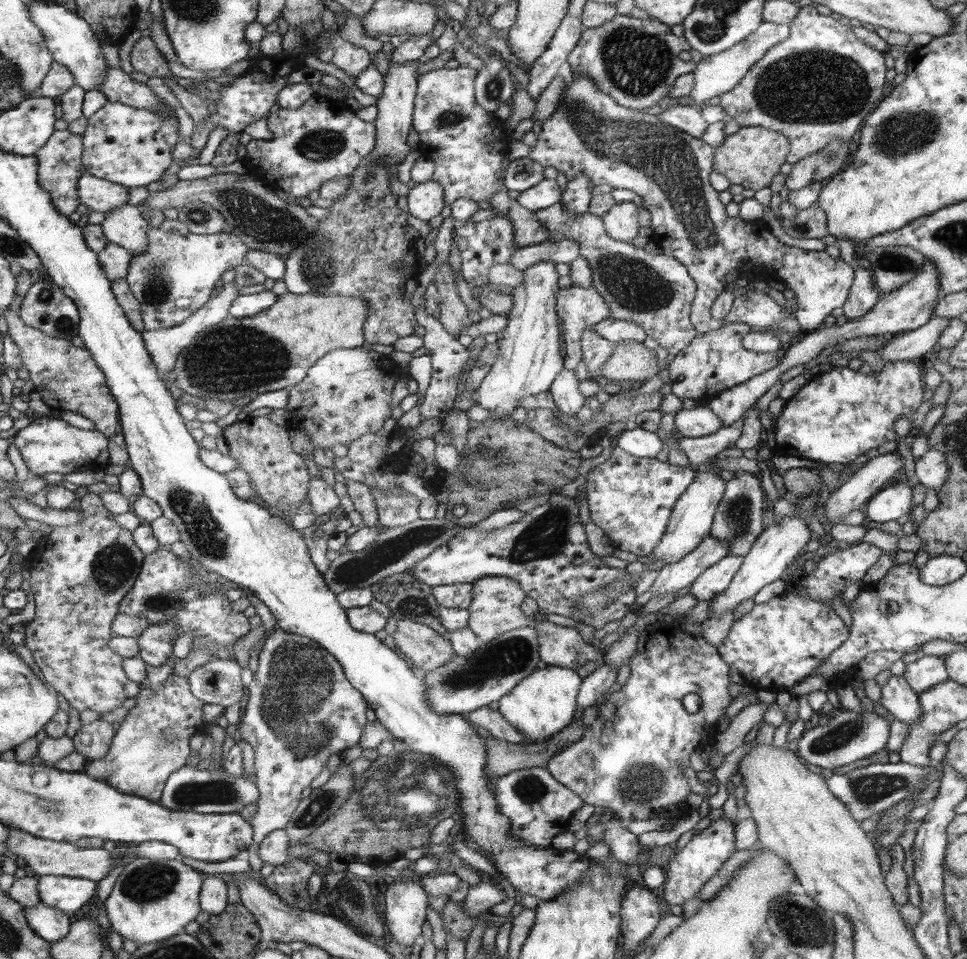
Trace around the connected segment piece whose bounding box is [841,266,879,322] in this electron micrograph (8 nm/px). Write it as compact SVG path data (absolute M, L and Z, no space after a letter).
M855 266L854 282L848 300L841 306L848 322L864 317L877 304L879 291L870 283L870 275L873 276L873 271Z

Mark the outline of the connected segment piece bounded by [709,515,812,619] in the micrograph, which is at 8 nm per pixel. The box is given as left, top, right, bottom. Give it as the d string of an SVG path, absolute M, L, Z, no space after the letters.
M785 515L780 521L776 521L774 525L768 525L762 531L757 542L754 543L750 553L744 556L744 564L740 566L738 574L734 575L730 586L710 600L709 609L714 612L714 617L720 619L723 612L736 609L741 602L754 599L764 586L783 579L783 576L786 575L786 568L796 561L798 554L808 544L810 534L812 534L812 531L808 530L804 519L796 518L795 515Z

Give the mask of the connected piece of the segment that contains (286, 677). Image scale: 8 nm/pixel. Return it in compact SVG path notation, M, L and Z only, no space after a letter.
M279 627L268 633L268 638L262 646L258 671L246 688L243 708L246 709L241 713L241 719L237 724L238 732L240 738L251 744L254 750L254 768L257 787L260 789L260 798L256 802L258 810L249 820L253 825L253 843L248 848L252 871L259 873L264 864L258 854L262 840L270 832L284 829L292 822L293 815L302 800L304 788L308 788L312 780L320 774L328 756L340 755L342 750L358 744L358 740L363 738L364 726L368 726L368 716L366 716L366 698L354 688L341 662L314 640L290 634Z

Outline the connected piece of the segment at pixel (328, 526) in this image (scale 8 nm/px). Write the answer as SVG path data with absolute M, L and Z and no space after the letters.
M341 510L338 515L332 515L331 519L326 522L314 523L303 531L306 544L309 544L309 556L322 575L330 569L331 564L331 561L326 557L326 553L329 551L326 543L330 537L336 534L336 525L343 516L347 516L347 513Z

